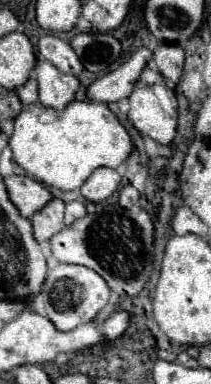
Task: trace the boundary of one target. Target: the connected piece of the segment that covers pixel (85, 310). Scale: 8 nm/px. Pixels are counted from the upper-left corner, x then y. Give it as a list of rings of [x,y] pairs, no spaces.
[[[57,265],[49,271],[43,291],[33,301],[33,311],[47,317],[55,325],[55,329],[73,331],[75,327],[85,325],[93,317],[97,317],[107,307],[109,297],[111,297],[109,285],[93,269],[83,265]]]

